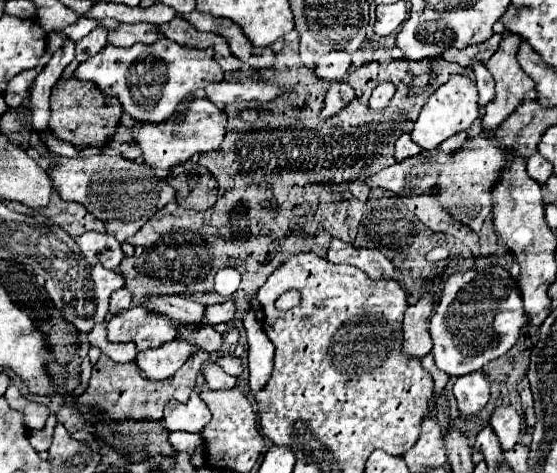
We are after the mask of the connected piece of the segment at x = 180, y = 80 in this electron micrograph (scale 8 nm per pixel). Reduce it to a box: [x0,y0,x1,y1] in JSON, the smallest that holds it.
[75,39,223,123]

